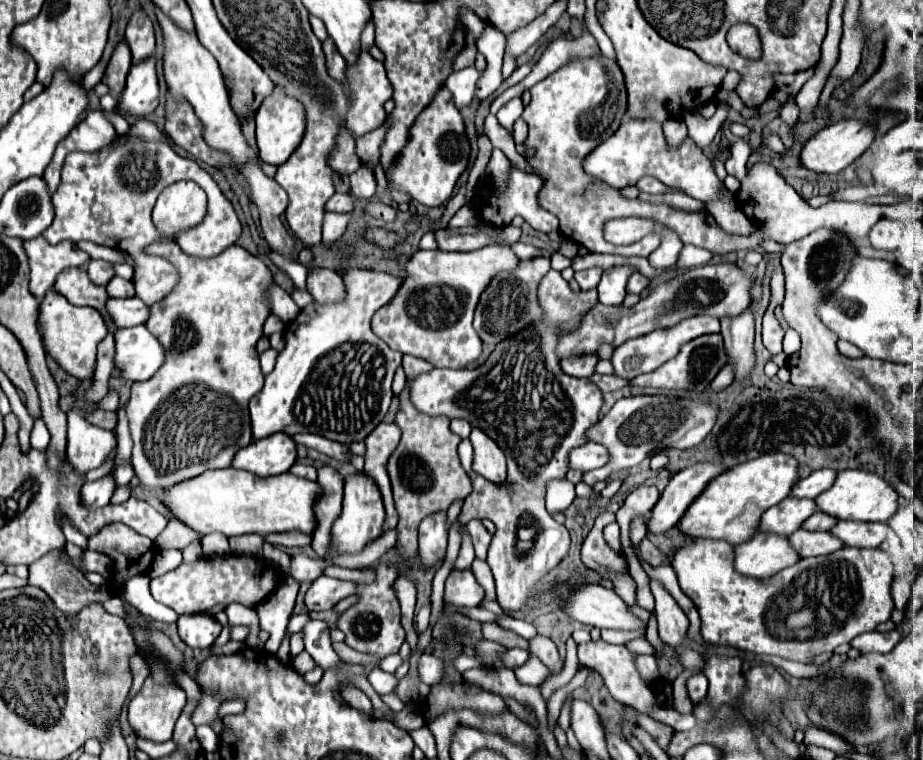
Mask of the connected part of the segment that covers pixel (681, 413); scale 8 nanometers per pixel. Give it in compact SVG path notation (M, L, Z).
M640 395L640 397L620 399L586 433L588 441L608 447L610 461L600 469L584 473L582 483L592 487L598 481L606 481L608 477L612 477L618 471L640 465L644 459L656 455L656 453L662 453L668 447L690 449L690 447L698 445L710 433L714 419L716 419L716 407L706 405L706 403L696 403L690 399L670 399L664 395Z

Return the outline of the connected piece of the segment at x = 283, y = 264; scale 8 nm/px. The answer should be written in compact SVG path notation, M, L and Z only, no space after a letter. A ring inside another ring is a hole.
M271 252L269 257L278 268L286 272L296 287L307 290L307 268L304 265L296 261L286 261L282 256L274 252Z

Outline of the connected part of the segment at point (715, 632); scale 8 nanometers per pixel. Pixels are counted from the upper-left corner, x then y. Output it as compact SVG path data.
M692 537L688 545L676 551L672 567L678 575L680 589L692 599L702 619L702 637L708 643L732 645L742 651L758 655L778 655L782 659L812 663L822 653L832 653L838 645L850 643L856 635L874 631L880 623L886 623L894 611L892 601L892 561L890 555L880 549L854 549L844 547L836 553L812 559L800 559L794 567L788 567L768 579L754 579L740 575L732 567L734 545L722 539Z

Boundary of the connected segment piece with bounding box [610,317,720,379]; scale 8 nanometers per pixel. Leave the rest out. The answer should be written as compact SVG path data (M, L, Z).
M692 317L692 319L684 319L682 323L678 323L676 327L670 327L670 329L656 329L644 337L638 337L638 339L630 339L626 341L624 345L616 347L614 353L612 353L612 365L614 365L614 375L620 377L620 379L634 379L636 375L642 375L642 373L650 373L654 369L658 369L662 363L666 363L668 359L672 359L680 347L700 335L706 335L706 333L720 333L720 321L714 319L714 317Z

